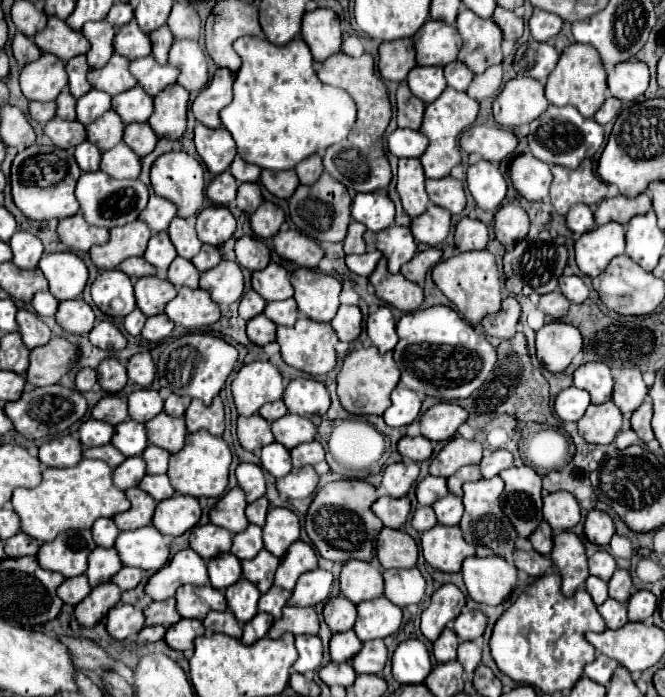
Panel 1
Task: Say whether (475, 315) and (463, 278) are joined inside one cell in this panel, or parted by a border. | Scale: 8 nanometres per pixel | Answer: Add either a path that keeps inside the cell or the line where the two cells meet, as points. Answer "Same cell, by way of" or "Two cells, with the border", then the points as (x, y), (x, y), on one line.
Same cell, by way of (475, 295)

